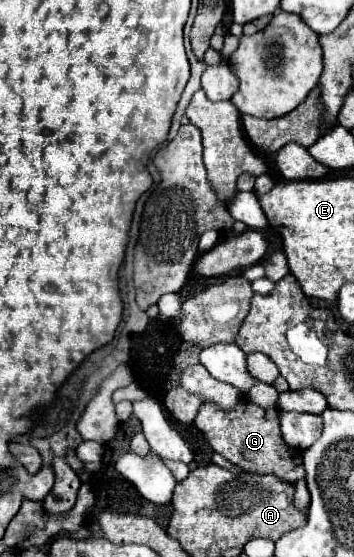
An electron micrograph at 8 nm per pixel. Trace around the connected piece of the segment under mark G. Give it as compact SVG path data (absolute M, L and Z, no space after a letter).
M242 397L234 411L220 411L220 407L216 407L214 403L204 403L194 419L194 425L206 435L210 447L216 453L220 453L224 459L248 473L274 473L276 477L288 483L304 479L302 451L288 447L288 443L284 443L276 407L264 409L252 403L248 397Z

